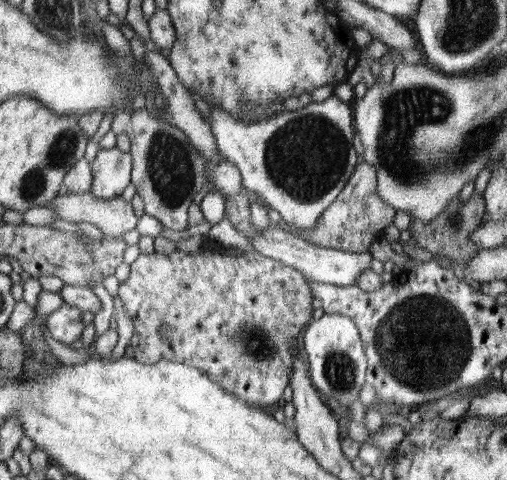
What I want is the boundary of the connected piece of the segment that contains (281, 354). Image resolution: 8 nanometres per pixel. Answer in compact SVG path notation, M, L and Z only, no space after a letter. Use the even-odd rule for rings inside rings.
M233 247L221 249L203 249L195 255L185 255L175 251L171 255L139 255L131 263L129 277L119 283L117 295L123 303L123 309L133 325L137 335L135 361L137 363L157 363L161 359L173 363L187 363L195 369L201 369L215 381L223 391L233 393L239 401L255 407L267 407L271 403L283 403L283 389L289 385L291 365L295 361L291 349L293 339L299 329L311 319L311 291L305 285L307 279L293 267L283 265L277 259L263 257L253 251L237 251ZM171 325L175 337L165 341L161 339L161 327Z

